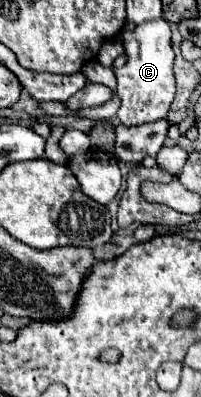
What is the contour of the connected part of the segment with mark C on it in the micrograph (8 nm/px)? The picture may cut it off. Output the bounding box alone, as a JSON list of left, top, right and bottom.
[116,21,176,125]

